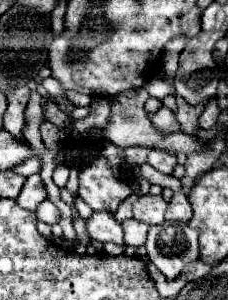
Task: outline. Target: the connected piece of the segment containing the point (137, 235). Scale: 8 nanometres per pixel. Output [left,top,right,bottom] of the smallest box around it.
[122,219,149,247]

